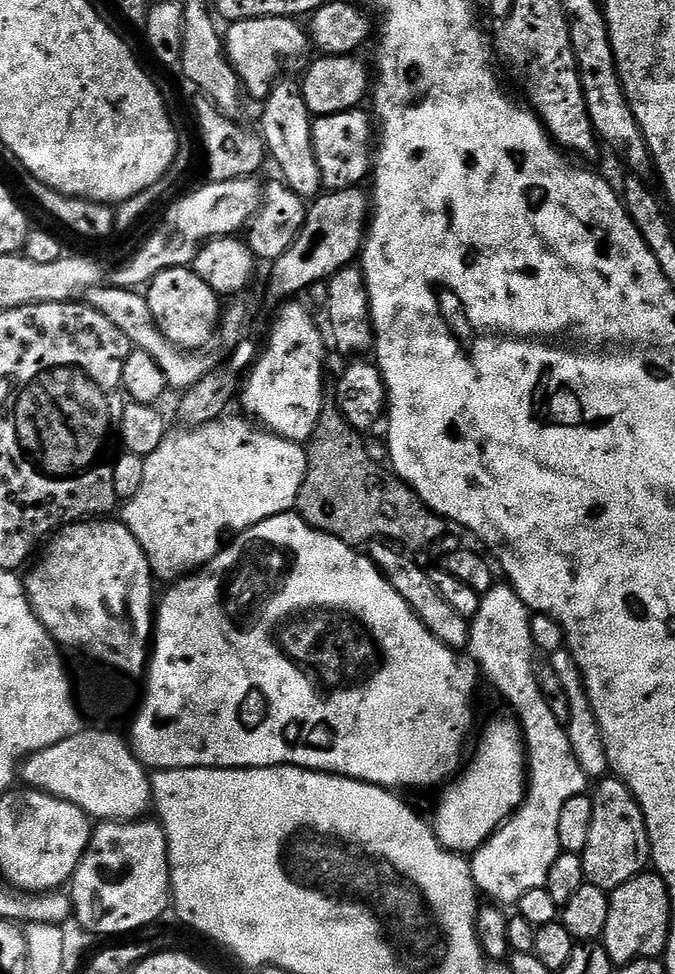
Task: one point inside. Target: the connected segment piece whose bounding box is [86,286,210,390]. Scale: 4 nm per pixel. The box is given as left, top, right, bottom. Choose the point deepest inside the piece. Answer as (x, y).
(126, 307)

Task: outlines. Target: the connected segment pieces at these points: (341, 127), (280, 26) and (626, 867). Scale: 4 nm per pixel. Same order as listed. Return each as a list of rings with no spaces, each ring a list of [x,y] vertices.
[[[353,110],[313,119],[312,145],[314,158],[318,162],[318,174],[321,175],[320,186],[324,192],[354,188],[369,179],[374,159],[374,120],[367,111],[365,112]]]
[[[263,16],[253,20],[233,20],[227,27],[226,55],[232,61],[232,67],[242,78],[252,76],[252,84],[261,94],[271,92],[274,78],[283,73],[280,71],[287,60],[290,67],[296,68],[309,59],[309,33],[299,19],[291,16]]]
[[[604,778],[591,789],[592,821],[590,838],[583,850],[584,879],[611,893],[649,867],[652,847],[642,810],[627,786],[615,778]]]

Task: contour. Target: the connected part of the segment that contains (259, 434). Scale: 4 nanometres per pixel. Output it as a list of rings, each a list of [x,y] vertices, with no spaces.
[[[225,414],[219,420],[206,422],[205,425],[198,425],[197,428],[184,428],[178,431],[180,433],[169,431],[158,448],[149,456],[144,457],[142,484],[138,494],[131,496],[123,505],[124,516],[122,515],[122,523],[130,530],[130,534],[144,551],[144,556],[148,559],[148,567],[152,569],[157,577],[169,576],[169,581],[175,582],[203,568],[209,560],[217,559],[221,555],[222,545],[228,538],[224,536],[230,535],[231,532],[233,534],[247,532],[249,528],[254,527],[255,524],[264,521],[266,518],[282,516],[291,513],[295,509],[296,499],[308,469],[307,451],[301,445],[295,444],[293,440],[275,436],[273,432],[257,426],[251,419],[243,418],[244,420],[239,420],[238,417],[232,415]]]

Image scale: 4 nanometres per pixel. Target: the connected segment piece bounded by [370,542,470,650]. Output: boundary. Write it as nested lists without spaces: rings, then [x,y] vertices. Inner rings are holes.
[[[376,542],[371,545],[371,548],[370,555],[377,568],[384,573],[390,586],[394,586],[394,590],[398,590],[398,594],[402,594],[402,598],[408,603],[413,614],[424,623],[426,630],[430,630],[430,634],[434,634],[434,638],[438,638],[438,642],[445,644],[447,648],[467,649],[469,621],[464,620],[462,614],[457,614],[445,602],[442,594],[438,594],[438,590],[434,590],[434,582],[430,582],[428,572],[420,569],[410,557],[403,556],[403,554],[408,554],[397,550],[391,543]]]

